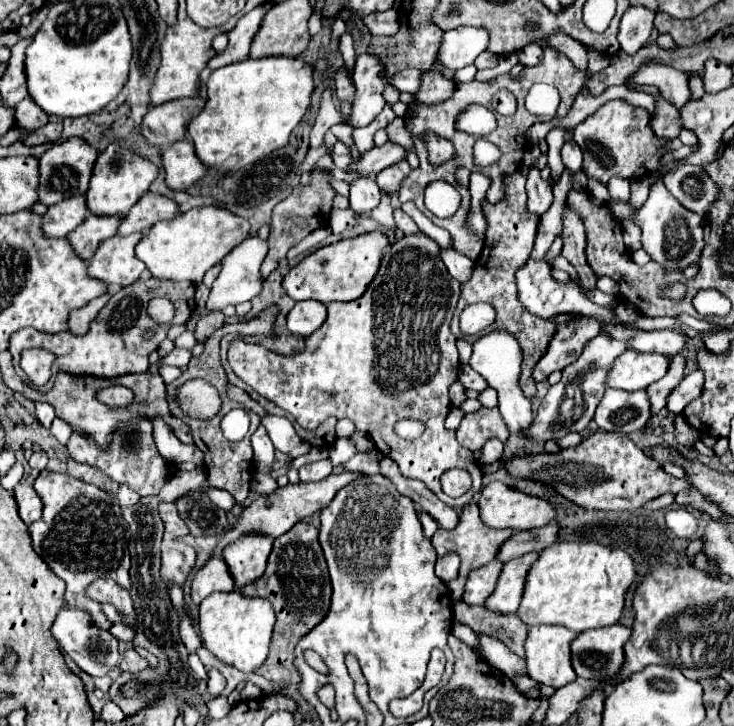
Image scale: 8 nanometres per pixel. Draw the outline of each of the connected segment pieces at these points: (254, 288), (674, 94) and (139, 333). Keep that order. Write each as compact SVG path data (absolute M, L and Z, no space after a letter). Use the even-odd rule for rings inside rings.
M253 237L253 239L245 239L245 243L241 243L239 247L235 247L221 263L221 273L219 277L215 279L213 287L211 287L211 293L209 293L209 299L205 303L205 309L209 313L213 311L221 311L225 309L227 305L237 305L237 303L243 303L243 301L251 301L253 297L257 297L261 291L263 291L263 277L261 277L261 261L263 257L267 255L267 241L261 241L259 237Z
M653 63L643 65L627 83L633 83L633 85L651 83L651 85L655 85L661 91L663 99L667 99L677 109L681 109L691 99L687 73L677 71L673 67L667 67L667 65L653 65Z
M137 279L135 283L131 283L129 287L119 289L109 303L99 311L99 317L91 323L91 329L87 335L83 337L75 337L69 335L67 331L57 333L57 335L49 335L41 333L31 327L23 328L15 332L11 337L11 347L9 351L13 356L13 367L24 383L28 384L27 376L19 366L20 354L23 349L43 348L53 352L55 362L52 366L53 375L45 386L35 389L42 393L50 391L54 385L56 375L61 371L67 371L71 375L95 375L95 377L119 377L119 375L127 375L127 373L145 373L149 369L149 353L153 349L159 347L159 343L167 337L167 331L173 323L185 323L185 319L175 319L171 323L157 323L149 317L147 313L147 305L153 297L167 297L169 301L175 305L175 309L189 309L189 315L193 313L193 293L195 293L195 285L193 283L169 283L165 279ZM153 329L155 337L153 339L143 339L143 331Z

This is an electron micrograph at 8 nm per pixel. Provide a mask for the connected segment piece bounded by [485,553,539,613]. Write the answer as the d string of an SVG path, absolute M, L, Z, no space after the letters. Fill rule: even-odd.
M527 553L527 555L521 555L513 561L505 563L493 595L485 601L485 605L491 611L497 611L497 613L515 613L517 611L517 607L521 603L523 587L525 587L525 575L529 573L529 565L533 565L537 561L537 557L539 557L539 553Z

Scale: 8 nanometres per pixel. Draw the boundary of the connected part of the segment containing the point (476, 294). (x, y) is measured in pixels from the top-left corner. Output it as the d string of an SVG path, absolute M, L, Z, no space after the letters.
M519 167L513 171L513 175L505 175L505 199L499 203L487 203L483 201L483 211L489 223L489 229L485 233L485 247L481 255L475 261L475 271L473 277L461 285L461 299L457 303L453 321L451 321L451 331L455 337L461 337L459 331L459 313L463 311L465 305L469 303L479 303L479 301L489 301L497 309L497 319L491 329L505 329L509 331L521 345L523 349L523 365L521 365L521 377L519 377L519 387L527 399L533 399L537 393L535 381L533 381L533 367L537 361L545 355L549 339L555 333L555 323L541 319L537 315L531 315L517 299L517 287L515 287L515 273L521 269L529 253L533 249L535 233L537 233L537 223L539 215L533 215L531 211L525 211L527 203L527 193L525 193L525 179L527 179L527 167Z

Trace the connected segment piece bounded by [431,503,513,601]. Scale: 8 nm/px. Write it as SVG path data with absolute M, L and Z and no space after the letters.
M469 503L465 505L465 509L461 511L461 521L459 525L453 529L453 531L441 531L437 529L437 533L433 535L431 543L437 551L437 555L445 555L445 553L451 553L455 551L459 557L461 557L461 569L459 569L459 577L449 583L449 589L451 589L451 597L453 601L461 601L461 593L465 589L465 579L467 575L477 569L477 567L483 567L487 565L489 561L493 561L497 557L497 551L501 549L501 543L505 543L505 539L511 537L513 531L501 531L501 529L491 529L491 527L485 527L485 523L481 523L481 515L479 515L479 507L477 503Z

